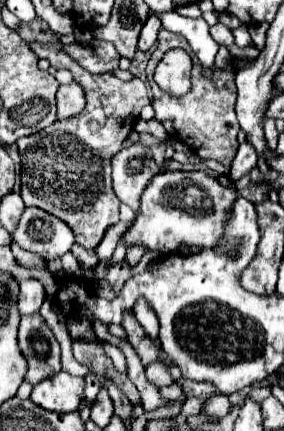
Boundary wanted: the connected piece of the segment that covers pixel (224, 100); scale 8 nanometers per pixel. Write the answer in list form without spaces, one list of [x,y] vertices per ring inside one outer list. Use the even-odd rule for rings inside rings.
[[[159,30],[159,40],[157,40],[157,50],[153,52],[149,64],[147,64],[147,78],[149,84],[153,88],[153,108],[155,108],[155,120],[159,120],[165,130],[169,132],[171,138],[187,144],[191,150],[195,150],[201,158],[209,158],[209,160],[217,160],[223,166],[229,166],[235,150],[239,146],[237,142],[237,132],[239,132],[239,122],[235,116],[235,100],[237,100],[237,90],[235,90],[235,70],[227,68],[225,72],[215,68],[215,80],[207,82],[201,76],[201,62],[195,58],[195,54],[191,52],[191,46],[187,46],[185,38],[179,38],[179,34],[171,34],[167,30]],[[171,48],[183,48],[191,54],[193,58],[193,74],[191,74],[191,92],[187,96],[175,98],[169,96],[165,92],[161,92],[161,88],[153,82],[153,70],[159,64],[159,60],[163,58],[163,54]],[[227,144],[227,154],[213,154],[223,150]]]

